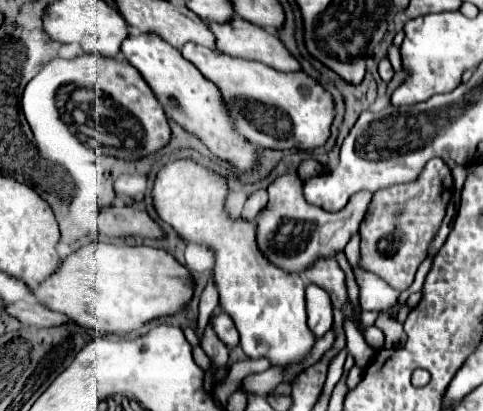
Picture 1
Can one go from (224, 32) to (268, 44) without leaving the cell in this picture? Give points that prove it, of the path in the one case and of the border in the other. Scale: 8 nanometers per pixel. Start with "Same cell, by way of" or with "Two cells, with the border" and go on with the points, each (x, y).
Same cell, by way of (246, 43)

